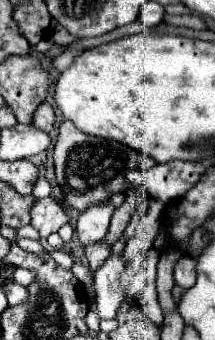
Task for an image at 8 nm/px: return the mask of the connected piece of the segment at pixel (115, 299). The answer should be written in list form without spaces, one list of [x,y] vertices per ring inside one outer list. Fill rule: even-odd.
[[[110,254],[94,274],[96,310],[100,318],[116,318],[118,306],[124,300],[124,290],[130,284],[130,270],[122,254]]]

